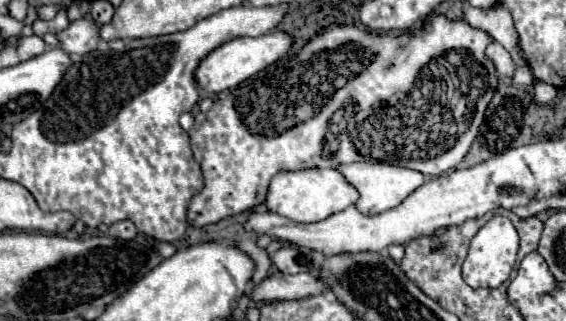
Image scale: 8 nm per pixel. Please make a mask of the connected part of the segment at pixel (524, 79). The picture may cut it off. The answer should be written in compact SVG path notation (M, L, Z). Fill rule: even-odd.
M525 66L525 68L517 68L517 72L513 76L513 84L523 86L523 88L533 88L537 84L537 80L533 80L533 72L529 72L529 66Z

